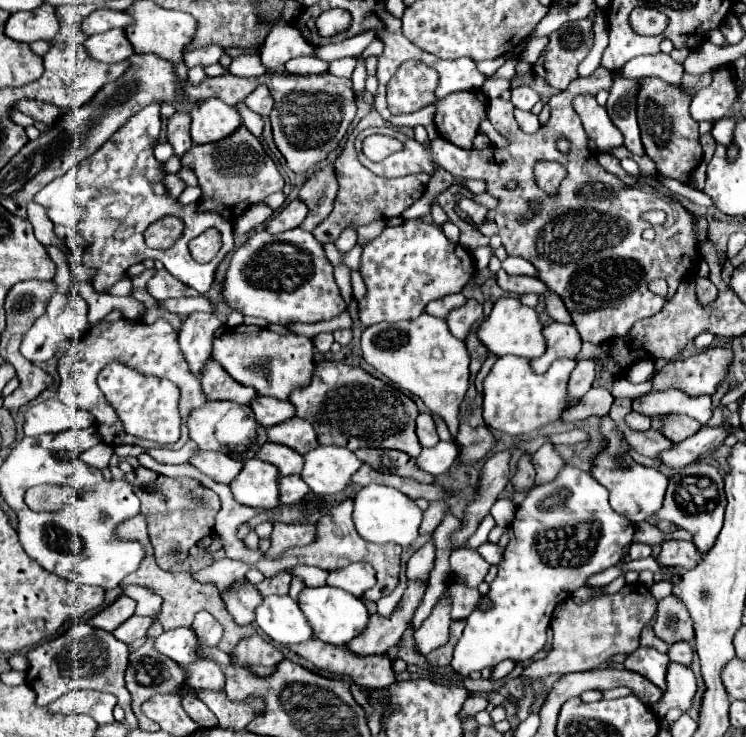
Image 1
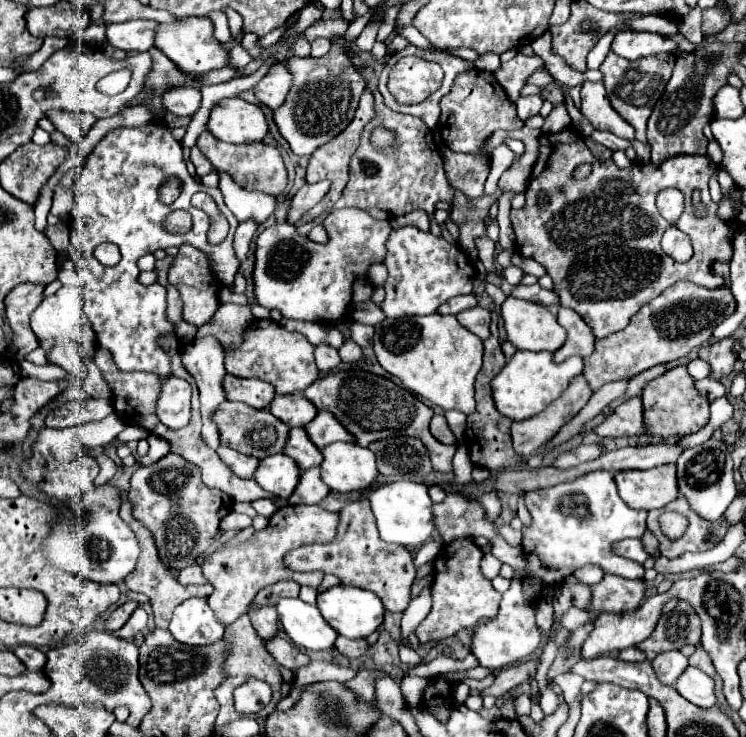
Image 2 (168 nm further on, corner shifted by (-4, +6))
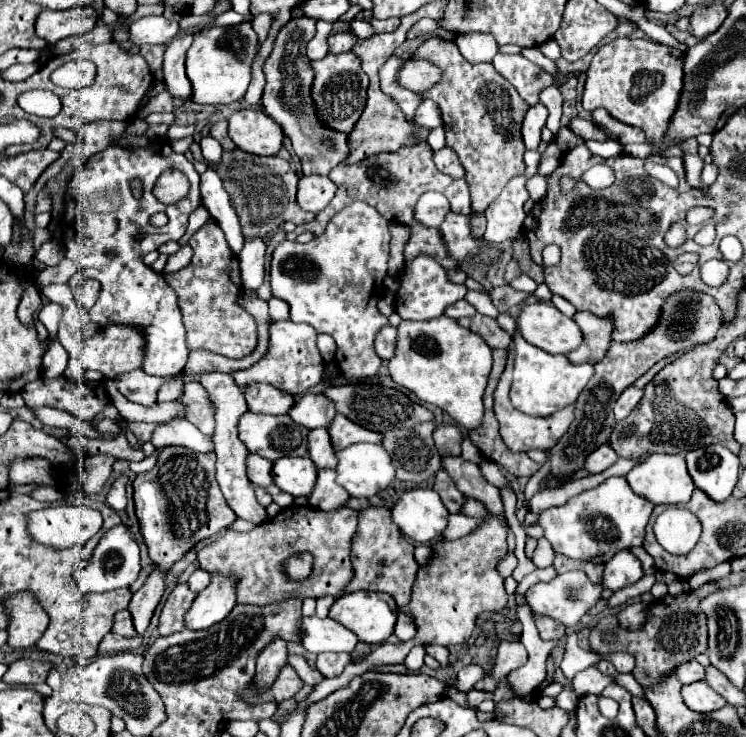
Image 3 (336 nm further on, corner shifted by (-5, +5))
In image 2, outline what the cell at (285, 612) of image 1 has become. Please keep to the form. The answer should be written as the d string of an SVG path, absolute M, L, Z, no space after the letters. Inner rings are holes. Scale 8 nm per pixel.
M282 598L276 604L278 630L284 632L298 648L326 650L332 648L338 634L326 624L316 606L300 598Z

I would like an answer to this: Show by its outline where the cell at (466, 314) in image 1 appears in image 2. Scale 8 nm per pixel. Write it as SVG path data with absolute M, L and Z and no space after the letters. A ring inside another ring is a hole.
M474 306L470 310L462 310L458 316L458 322L468 328L472 334L476 334L478 338L486 340L490 336L488 326L490 326L490 310L482 308L482 306Z

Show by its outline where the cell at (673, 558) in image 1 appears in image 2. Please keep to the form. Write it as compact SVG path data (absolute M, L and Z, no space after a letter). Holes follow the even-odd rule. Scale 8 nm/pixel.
M678 496L674 502L670 502L670 504L668 504L662 512L656 512L656 510L651 510L648 512L648 530L652 530L652 532L656 534L656 538L660 540L660 554L662 554L662 556L666 556L666 558L676 558L676 556L680 556L680 554L684 554L684 552L702 552L702 550L710 550L712 546L716 546L716 544L724 538L726 530L730 528L730 526L726 524L726 520L724 520L724 518L720 518L718 522L706 522L704 518L698 518L698 514L694 514L694 512L686 506L686 500L682 500L682 496ZM666 510L676 510L676 512L680 512L688 518L688 528L686 528L684 536L682 536L682 538L678 538L678 540L668 540L668 538L666 538L666 534L660 530L660 520L658 520L658 518L660 518L660 514L662 514L662 512L666 512Z

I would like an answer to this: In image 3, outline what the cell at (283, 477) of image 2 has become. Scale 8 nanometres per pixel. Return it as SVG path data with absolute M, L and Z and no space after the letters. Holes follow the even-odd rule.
M283 457L273 465L275 485L293 497L309 495L317 481L317 467L309 457Z

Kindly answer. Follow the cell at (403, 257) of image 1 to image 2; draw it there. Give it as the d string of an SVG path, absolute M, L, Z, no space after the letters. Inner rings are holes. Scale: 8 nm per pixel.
M416 226L392 230L386 240L384 264L388 268L388 278L384 282L386 298L380 304L380 310L390 318L406 314L430 314L436 312L448 298L470 294L476 270L468 254L458 248L460 246L444 240L442 236L434 236L432 232L424 232Z

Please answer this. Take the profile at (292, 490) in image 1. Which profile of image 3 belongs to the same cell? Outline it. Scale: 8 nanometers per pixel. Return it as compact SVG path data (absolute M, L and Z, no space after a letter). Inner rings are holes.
M323 469L319 471L319 483L315 485L315 491L309 495L309 503L321 511L335 511L339 507L345 507L349 501L349 493L335 481L337 471L335 469Z

